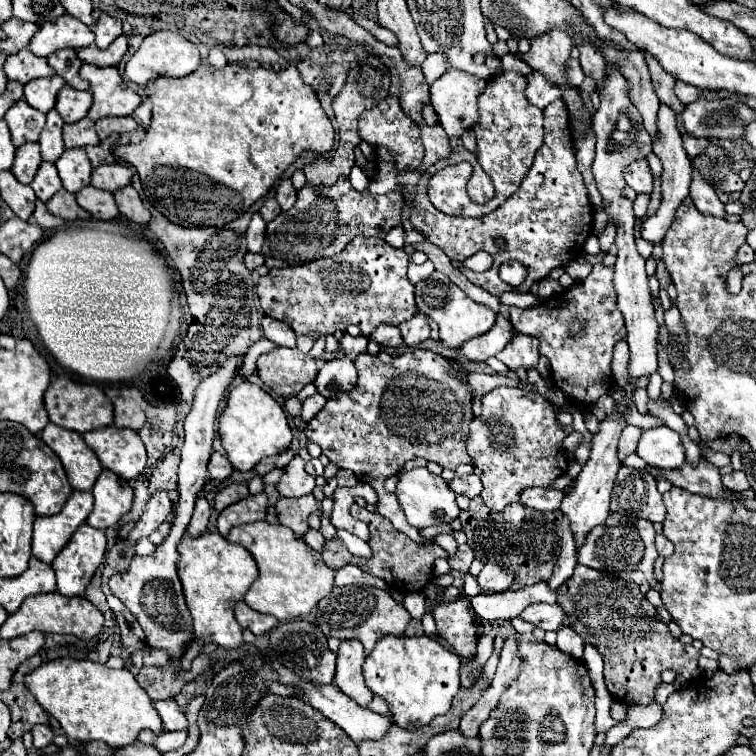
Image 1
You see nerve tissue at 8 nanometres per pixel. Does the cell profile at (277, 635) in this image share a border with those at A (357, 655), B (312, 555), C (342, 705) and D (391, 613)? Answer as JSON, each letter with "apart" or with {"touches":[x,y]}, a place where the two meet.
{"A":{"touches":[335,667]},"B":{"touches":[290,621]},"C":{"touches":[298,676]},"D":{"touches":[320,629]}}

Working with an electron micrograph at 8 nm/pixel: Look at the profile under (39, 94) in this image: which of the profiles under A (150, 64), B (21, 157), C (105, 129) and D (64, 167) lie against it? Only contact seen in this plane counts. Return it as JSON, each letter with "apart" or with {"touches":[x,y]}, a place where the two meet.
{"A":"apart","B":"apart","C":"apart","D":"apart"}

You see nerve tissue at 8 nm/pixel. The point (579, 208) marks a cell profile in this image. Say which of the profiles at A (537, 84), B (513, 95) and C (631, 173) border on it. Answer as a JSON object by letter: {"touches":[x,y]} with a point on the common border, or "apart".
{"A":{"touches":[552,101]},"B":{"touches":[515,191]},"C":"apart"}

